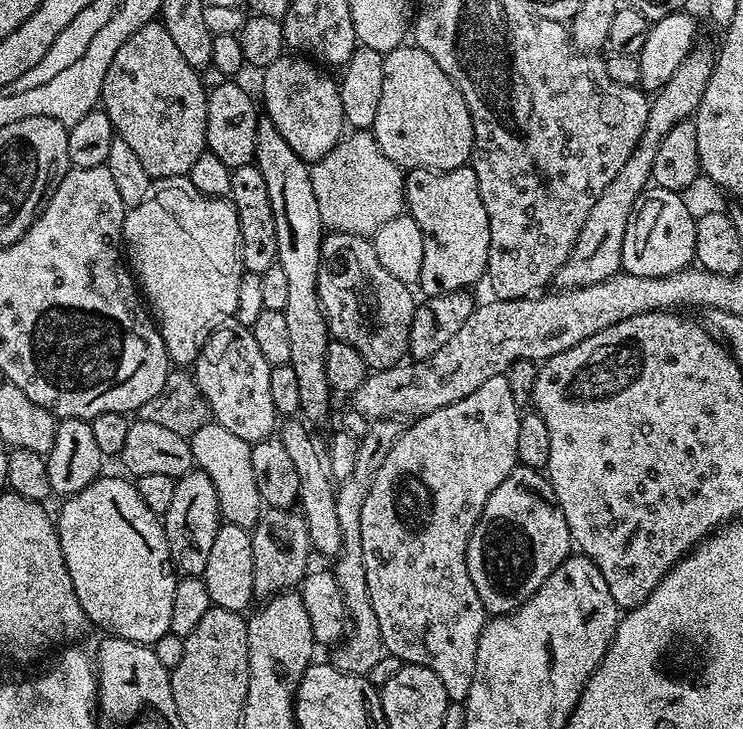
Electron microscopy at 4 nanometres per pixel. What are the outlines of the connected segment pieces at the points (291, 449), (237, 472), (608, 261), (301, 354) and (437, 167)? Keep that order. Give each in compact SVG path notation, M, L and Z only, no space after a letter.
M298 418L285 419L278 428L278 438L282 441L287 453L289 453L290 459L293 461L294 470L297 471L299 482L299 494L297 496L298 508L307 524L308 541L309 545L316 551L316 549L324 556L328 558L334 558L341 548L341 531L339 529L339 523L337 518L337 504L335 485L328 475L325 463L323 459L316 454L314 450L314 444L311 438L308 436L307 430L304 428L305 423Z
M209 422L201 426L190 437L190 443L195 467L206 473L210 482L214 482L221 521L225 524L252 529L262 511L258 482L254 482L254 466L250 466L252 445L247 444L242 438L238 438L238 434L226 430L226 426L215 422Z
M693 47L692 52L682 62L682 66L674 70L670 82L666 82L666 86L651 97L646 130L636 143L634 154L626 160L626 166L622 166L622 170L618 172L618 178L614 178L614 182L610 182L606 190L602 190L598 202L594 202L593 208L590 209L590 214L586 214L586 222L582 222L582 230L578 230L578 242L574 242L570 258L566 258L566 262L562 262L562 266L556 272L554 284L557 289L594 286L594 282L606 282L606 278L615 276L621 271L622 238L626 238L632 214L649 187L654 154L658 154L662 138L666 138L666 134L670 134L670 130L674 130L678 122L689 119L702 102L702 94L706 94L706 86L710 82L714 63L714 52L713 49L711 52L708 48L700 47Z
M266 116L261 117L256 124L254 163L265 179L271 209L274 211L275 234L278 237L276 263L282 266L288 279L283 313L290 338L288 363L298 378L299 415L308 422L324 420L328 416L328 396L330 397L326 378L326 350L330 333L316 290L324 227L318 200L314 195L311 169L304 160L298 158Z
M415 43L399 44L394 50L384 53L382 66L382 99L378 101L378 115L370 129L378 142L382 154L390 158L400 168L428 168L431 172L449 172L463 168L471 161L474 126L466 98L458 90L456 83L426 54L426 50L417 48Z

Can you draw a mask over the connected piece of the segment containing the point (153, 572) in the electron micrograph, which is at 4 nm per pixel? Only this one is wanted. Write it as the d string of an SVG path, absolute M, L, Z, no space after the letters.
M101 474L94 482L90 482L90 486L67 497L61 503L64 505L60 513L55 513L54 523L66 570L70 570L70 582L87 623L97 624L105 628L105 633L122 640L151 646L158 642L158 638L170 632L170 609L174 604L174 586L178 576L170 570L168 543L161 517L155 516L150 506L142 502L135 483L120 476Z

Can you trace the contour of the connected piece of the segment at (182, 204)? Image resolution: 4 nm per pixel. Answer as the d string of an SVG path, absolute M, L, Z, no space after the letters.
M164 178L160 184L149 191L148 196L138 206L127 209L124 213L124 230L122 233L122 244L126 249L126 260L130 265L130 271L154 317L159 330L162 342L168 351L168 359L176 366L195 365L198 354L202 350L204 343L210 338L210 334L221 324L231 321L238 310L238 286L242 282L245 271L240 263L240 231L238 230L238 218L231 203L227 199L219 196L207 196L202 194L202 190L194 187L187 178Z

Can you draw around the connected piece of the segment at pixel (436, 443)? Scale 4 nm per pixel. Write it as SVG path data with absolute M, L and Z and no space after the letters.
M497 378L482 382L474 394L454 402L437 412L413 419L412 424L401 431L400 437L392 442L390 454L378 466L370 492L362 502L362 562L366 566L366 586L370 590L370 602L374 605L374 614L378 617L378 630L382 630L382 642L387 655L397 656L404 664L426 666L426 670L434 670L438 678L442 678L442 686L446 686L449 701L463 702L470 694L470 682L474 682L474 666L476 665L476 651L478 638L482 634L486 623L486 613L482 606L482 598L478 598L478 590L474 590L474 582L470 582L470 570L466 566L466 550L470 542L470 534L486 506L486 498L506 482L506 478L518 466L518 426L522 412L514 402L507 378Z

